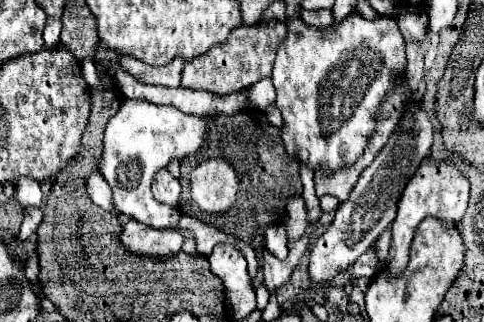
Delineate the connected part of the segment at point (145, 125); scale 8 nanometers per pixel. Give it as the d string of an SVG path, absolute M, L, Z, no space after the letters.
M124 99L116 115L106 125L104 155L100 163L100 173L112 187L116 209L148 227L176 227L180 211L170 205L162 205L152 197L152 179L156 171L164 169L172 159L182 161L186 157L194 157L202 147L206 147L208 133L208 117L188 115L172 105Z

